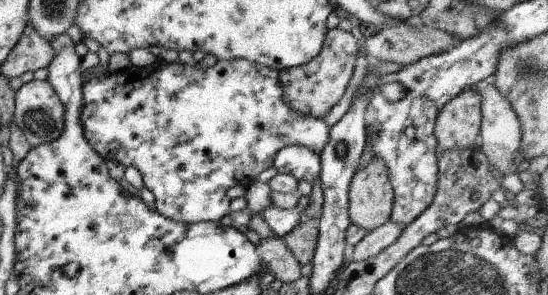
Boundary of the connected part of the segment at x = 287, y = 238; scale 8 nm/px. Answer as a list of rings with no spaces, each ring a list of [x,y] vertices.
[[[302,219],[289,233],[283,235],[282,241],[291,251],[299,266],[312,262],[316,247],[318,229],[314,221]]]

